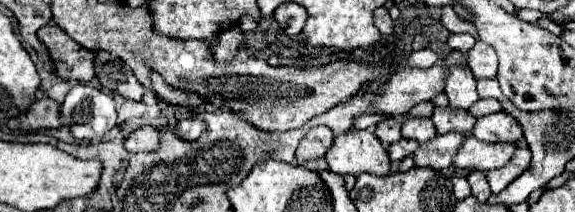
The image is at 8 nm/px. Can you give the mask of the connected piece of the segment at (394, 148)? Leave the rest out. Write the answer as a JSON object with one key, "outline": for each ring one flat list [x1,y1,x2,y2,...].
{"outline":[[402,138,402,140,398,140,396,144,390,144,390,146,388,146,390,160,396,162,396,160,402,160,402,158,406,158,406,156,412,156,412,154,418,150,418,146,420,146,418,142,408,140,408,138]]}

